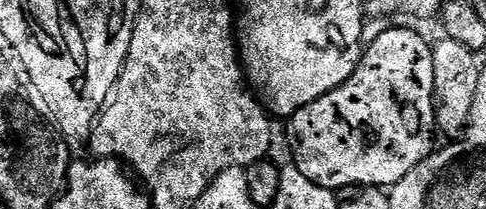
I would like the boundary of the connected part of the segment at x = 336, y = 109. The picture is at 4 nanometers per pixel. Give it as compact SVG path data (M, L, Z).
M386 30L374 43L367 45L362 52L362 58L358 61L356 72L344 80L332 92L328 92L320 100L300 108L293 116L288 119L288 133L291 142L292 152L294 153L293 165L298 167L308 180L315 182L320 188L337 192L345 186L360 186L363 188L393 188L397 182L404 180L416 164L420 164L435 149L436 143L433 142L436 135L436 123L434 121L434 52L431 43L426 43L414 30Z

